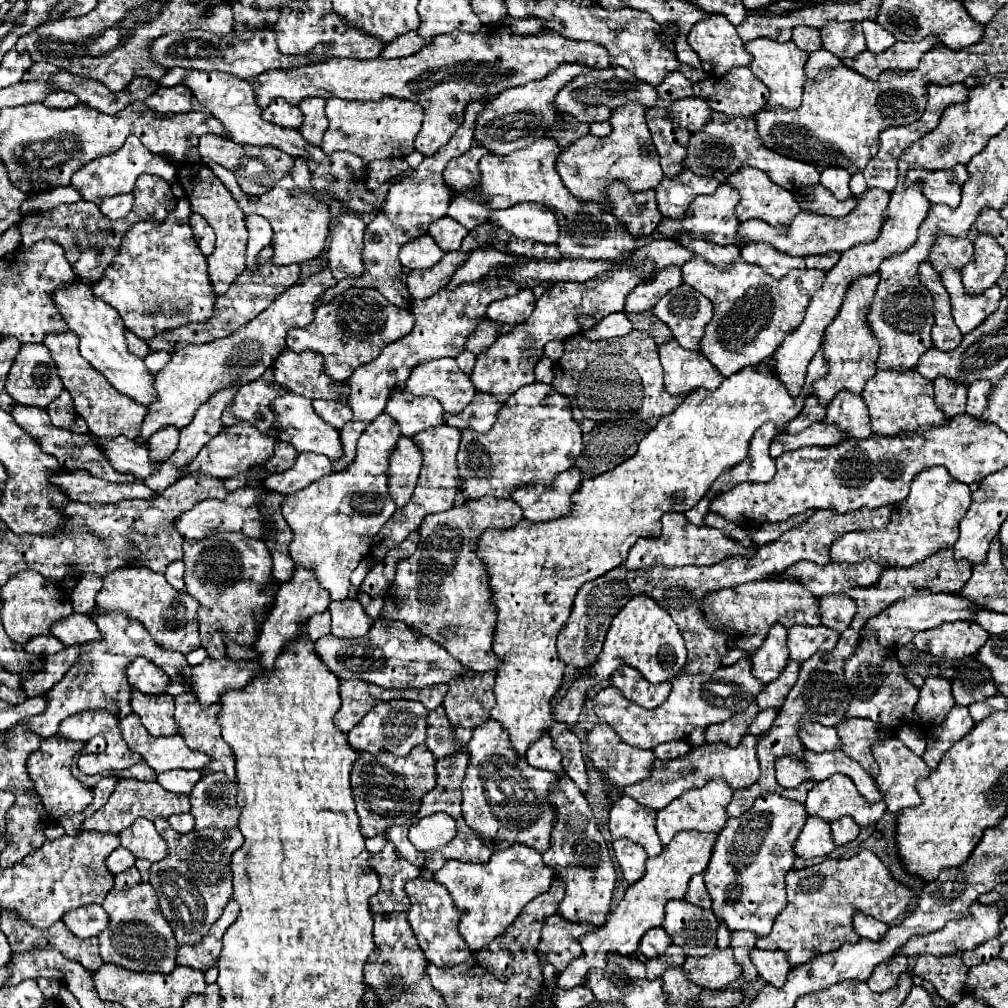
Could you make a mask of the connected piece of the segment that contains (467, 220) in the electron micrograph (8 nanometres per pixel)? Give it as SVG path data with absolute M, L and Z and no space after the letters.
M542 137L542 141L536 141L530 149L520 149L506 157L488 153L480 161L480 183L476 183L470 191L458 193L450 201L448 217L456 219L466 229L472 229L488 221L490 209L506 209L524 201L544 203L560 223L560 253L562 257L572 259L618 259L634 251L640 243L644 245L650 241L650 237L632 237L626 225L616 221L616 217L610 211L604 211L598 203L578 201L572 193L568 193L566 185L562 185L562 177L558 177L558 169L554 169L558 153L562 153L562 149L556 141L552 141L552 137Z

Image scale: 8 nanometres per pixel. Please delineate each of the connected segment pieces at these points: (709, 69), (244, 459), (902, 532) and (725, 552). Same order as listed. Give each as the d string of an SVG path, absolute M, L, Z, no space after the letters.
M708 15L698 21L688 33L688 45L700 57L702 69L712 77L720 77L732 67L750 65L750 53L746 53L734 25L722 15Z
M240 421L234 427L224 427L216 437L210 439L210 445L204 445L198 457L194 457L194 461L186 465L186 469L182 469L182 477L190 473L204 473L218 479L234 477L238 473L248 471L254 465L264 465L264 461L274 453L274 441L276 439L272 433L260 433L246 421Z
M938 465L938 467L924 469L912 481L910 495L906 497L906 501L894 505L886 529L846 533L844 537L832 543L830 557L832 561L858 563L864 559L872 559L872 561L886 561L890 567L910 567L922 561L924 557L930 557L938 549L952 547L956 543L958 523L968 511L970 503L972 499L970 499L968 485L950 477L946 467Z
M666 513L662 517L662 535L660 537L642 537L638 539L638 545L634 545L634 549L630 549L624 567L626 569L644 569L644 567L686 567L686 565L694 565L694 567L704 567L704 565L714 565L726 557L732 555L752 555L752 549L744 549L742 545L738 545L736 541L730 541L724 533L720 533L718 529L712 527L698 527L692 525L684 513Z

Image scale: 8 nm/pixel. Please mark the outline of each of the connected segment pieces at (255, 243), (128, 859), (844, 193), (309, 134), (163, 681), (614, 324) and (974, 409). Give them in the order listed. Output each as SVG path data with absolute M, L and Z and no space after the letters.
M248 215L246 225L248 225L248 233L250 233L248 251L246 251L246 267L254 269L258 251L262 247L270 245L270 241L272 241L272 229L270 229L270 223L260 215Z
M124 847L114 849L114 851L106 857L106 867L108 867L112 873L126 871L126 869L132 867L132 865L134 865L134 857L132 857L130 851L126 851Z
M830 167L830 169L822 169L822 173L820 173L820 183L826 189L830 189L838 199L846 199L852 195L848 181L850 181L850 173L846 169Z
M308 97L298 105L300 111L304 113L304 123L300 125L298 131L310 145L320 145L328 129L328 121L324 115L324 103L326 101L320 97Z
M138 657L128 665L126 677L132 689L146 695L160 695L170 685L170 677L166 677L152 661L146 661L144 657Z
M618 311L610 313L610 317L604 317L600 323L594 325L594 329L584 331L584 337L588 337L588 341L600 341L600 339L624 337L628 331L632 331L632 323L622 311Z
M986 379L974 381L974 385L970 385L970 389L968 389L968 405L966 405L968 415L980 417L986 411L990 389L992 389L992 383L986 381Z

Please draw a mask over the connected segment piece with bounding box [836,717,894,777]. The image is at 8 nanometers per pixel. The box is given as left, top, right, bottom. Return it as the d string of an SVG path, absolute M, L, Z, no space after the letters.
M850 717L836 725L836 729L842 741L842 751L854 761L858 761L868 775L878 777L880 769L872 757L872 747L882 739L894 737L894 729L862 717Z

